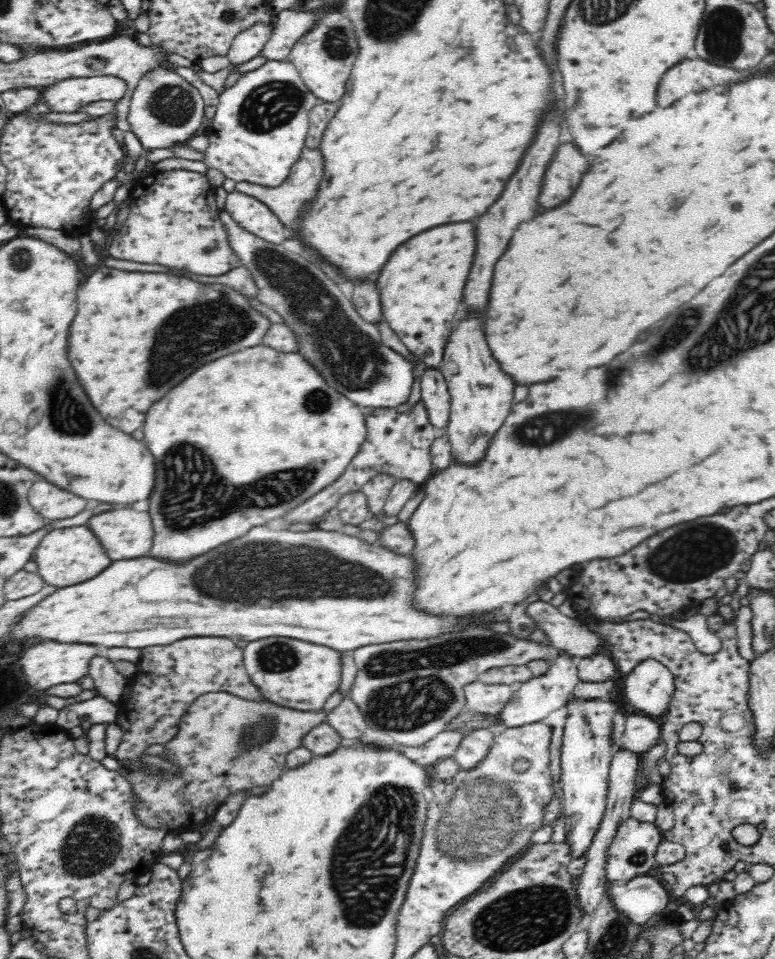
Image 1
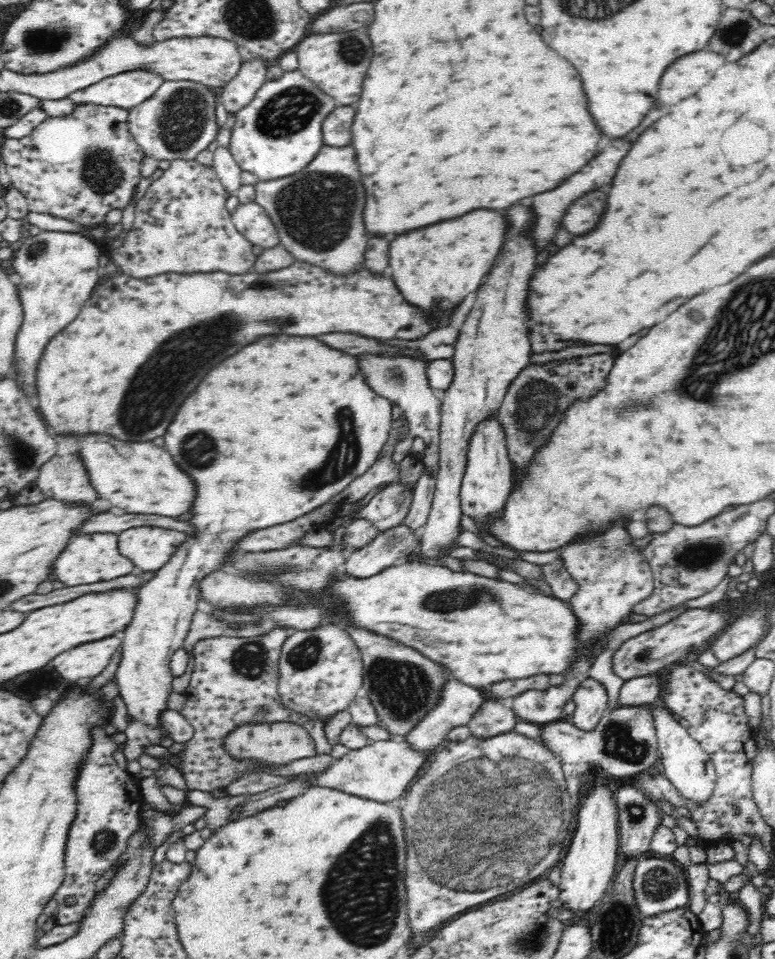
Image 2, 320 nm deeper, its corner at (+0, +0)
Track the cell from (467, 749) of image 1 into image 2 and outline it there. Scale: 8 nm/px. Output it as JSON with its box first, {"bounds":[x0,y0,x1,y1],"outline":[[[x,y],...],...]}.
{"bounds":[467,696,518,738],"outline":[[[494,696],[480,704],[480,708],[474,712],[467,725],[472,736],[490,738],[512,731],[517,720],[518,716],[510,704]]]}

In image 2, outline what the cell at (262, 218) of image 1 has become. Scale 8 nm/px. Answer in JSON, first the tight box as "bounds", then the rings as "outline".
{"bounds":[231,203,281,249],"outline":[[[258,203],[238,205],[231,217],[235,228],[253,245],[267,249],[281,243],[273,220]]]}

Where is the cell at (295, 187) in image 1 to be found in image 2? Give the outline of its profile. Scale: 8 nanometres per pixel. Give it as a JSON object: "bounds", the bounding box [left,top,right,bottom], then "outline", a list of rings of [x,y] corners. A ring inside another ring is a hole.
{"bounds":[255,145,368,274],"outline":[[[324,145],[306,168],[282,179],[263,180],[255,185],[256,200],[277,228],[280,242],[297,260],[326,268],[334,274],[348,274],[364,264],[368,232],[364,226],[366,192],[352,146]],[[352,188],[352,198],[342,198]],[[316,212],[316,214],[314,214]]]}

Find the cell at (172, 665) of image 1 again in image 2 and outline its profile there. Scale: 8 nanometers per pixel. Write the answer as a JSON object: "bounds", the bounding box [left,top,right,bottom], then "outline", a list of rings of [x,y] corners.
{"bounds":[178,626,332,793],"outline":[[[273,626],[266,634],[254,637],[232,637],[219,636],[218,638],[207,638],[194,645],[193,655],[195,658],[194,672],[192,674],[188,688],[183,692],[186,703],[181,710],[181,715],[194,727],[194,736],[185,744],[185,751],[178,758],[182,764],[181,773],[186,779],[189,791],[200,790],[212,793],[222,791],[230,786],[237,778],[246,773],[252,772],[254,768],[279,767],[280,764],[269,764],[265,760],[254,760],[252,758],[234,758],[225,747],[227,736],[236,727],[242,725],[264,724],[264,723],[294,723],[306,728],[311,732],[315,741],[315,754],[330,754],[332,745],[326,738],[326,719],[310,718],[288,708],[280,698],[279,680],[280,669],[279,660],[282,644],[292,634],[294,628],[284,628],[283,626]]]}

